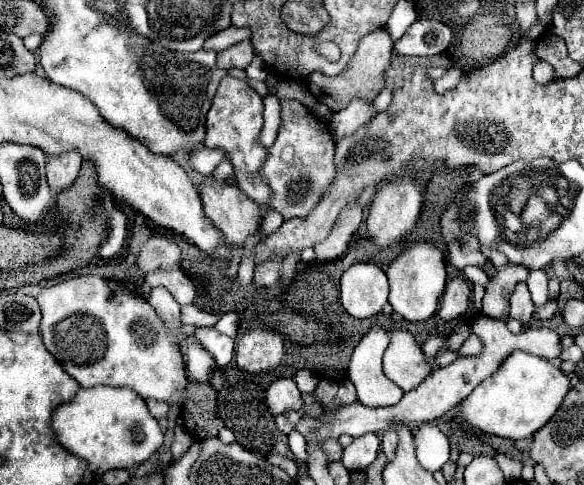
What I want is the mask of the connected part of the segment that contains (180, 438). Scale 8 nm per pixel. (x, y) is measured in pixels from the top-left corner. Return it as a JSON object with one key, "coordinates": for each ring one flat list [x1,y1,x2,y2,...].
{"coordinates":[[179,423,177,427,175,427,175,441,173,441,173,445,171,445,171,453,173,453,173,459,179,459,187,449,189,449,189,445,191,445,191,435,185,431,185,427]]}

